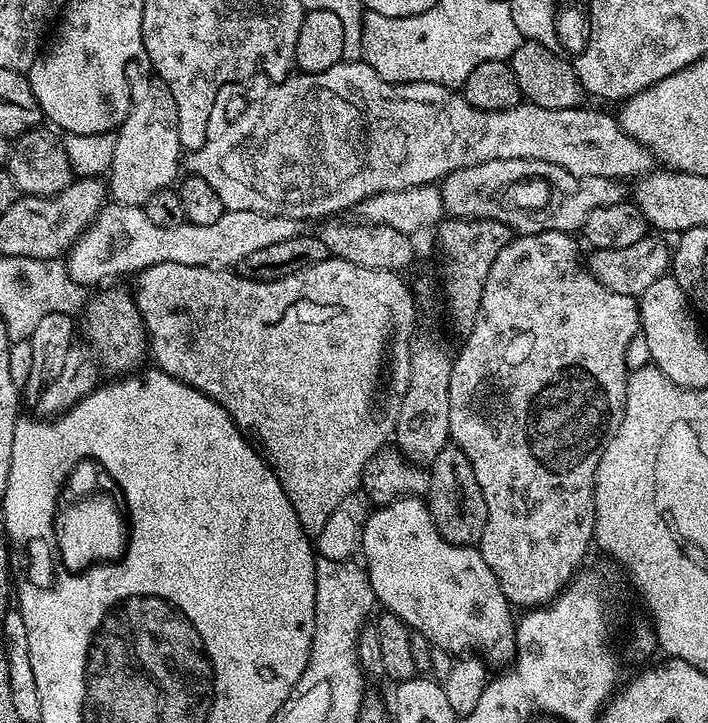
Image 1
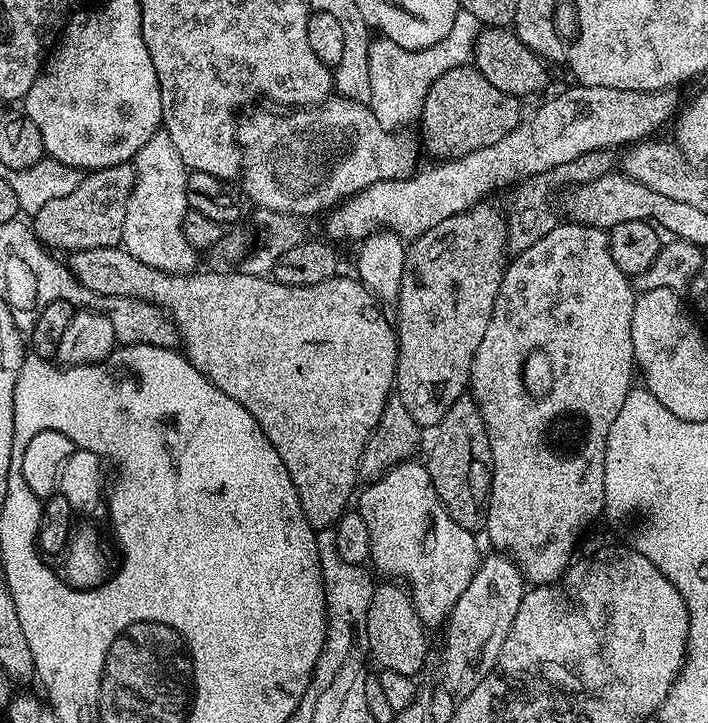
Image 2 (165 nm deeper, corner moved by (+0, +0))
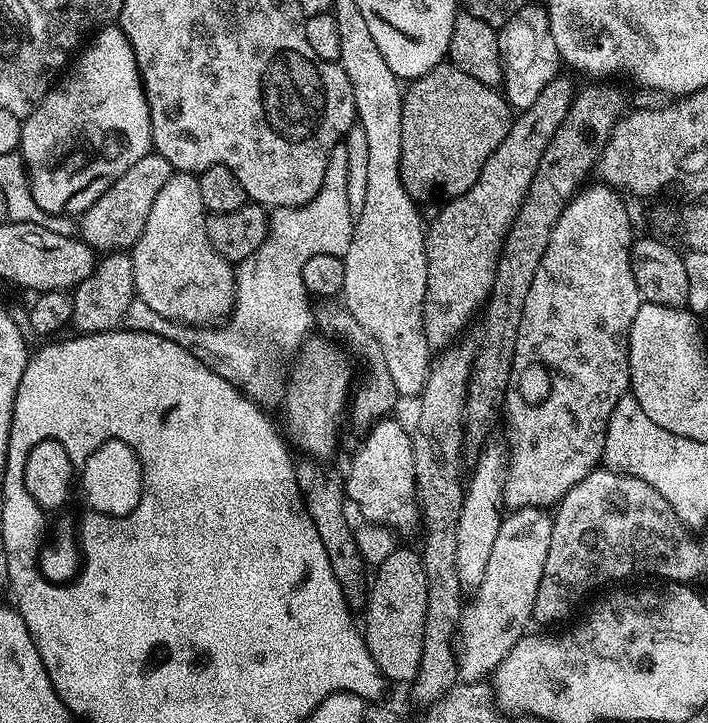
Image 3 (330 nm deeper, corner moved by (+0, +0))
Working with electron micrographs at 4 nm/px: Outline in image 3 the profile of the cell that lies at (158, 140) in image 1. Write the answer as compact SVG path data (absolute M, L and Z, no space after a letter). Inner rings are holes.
M173 171L166 186L158 190L154 206L150 206L150 218L146 218L146 230L142 230L142 238L138 238L138 242L130 249L136 296L146 302L150 310L162 314L162 318L170 318L179 324L216 326L231 317L236 301L236 274L233 265L223 260L214 246L210 246L210 238L206 234L207 221L199 175Z

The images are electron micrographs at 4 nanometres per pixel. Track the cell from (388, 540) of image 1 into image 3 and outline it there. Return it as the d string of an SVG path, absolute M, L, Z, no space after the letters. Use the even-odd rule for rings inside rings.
M396 418L379 420L373 428L369 428L363 437L364 445L352 456L348 464L348 477L342 483L347 499L361 512L363 519L369 524L381 524L397 534L412 532L421 527L420 503L416 501L416 475L414 474L414 454L409 429L403 428Z

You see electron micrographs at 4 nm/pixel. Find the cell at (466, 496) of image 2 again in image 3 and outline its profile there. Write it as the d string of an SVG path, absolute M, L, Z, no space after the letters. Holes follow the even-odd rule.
M611 83L589 84L592 84L589 88L581 87L577 91L570 110L566 110L566 118L562 118L562 126L558 126L554 138L550 138L550 146L546 146L538 161L534 182L530 182L530 190L526 190L526 198L500 246L494 286L482 309L484 329L476 344L464 407L464 442L469 449L483 448L491 437L488 435L492 432L492 423L498 420L514 362L514 346L522 322L522 310L526 306L526 294L530 294L530 282L534 282L538 262L542 262L542 254L546 254L546 246L550 246L550 234L554 234L554 226L558 226L558 218L562 218L572 197L589 179L588 172L590 176L597 160L603 156L606 142L625 111L624 96L608 85Z

